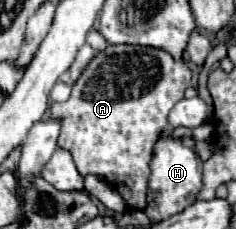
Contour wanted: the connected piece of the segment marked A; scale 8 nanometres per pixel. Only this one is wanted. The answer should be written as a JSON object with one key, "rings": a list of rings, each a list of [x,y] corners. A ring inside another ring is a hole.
{"rings":[[[108,45],[100,51],[84,69],[80,79],[72,87],[72,95],[66,103],[52,103],[50,117],[62,121],[58,147],[72,153],[74,163],[82,175],[98,175],[106,179],[122,197],[130,209],[146,209],[146,187],[150,177],[152,145],[158,139],[162,127],[168,125],[170,109],[184,97],[186,87],[192,83],[192,73],[184,61],[172,59],[162,49],[140,45]]]}

